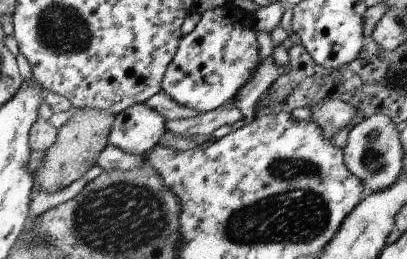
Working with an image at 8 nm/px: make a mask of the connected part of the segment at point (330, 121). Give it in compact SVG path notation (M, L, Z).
M338 99L324 100L316 106L310 106L310 110L310 120L322 128L328 140L332 140L334 135L350 124L350 120L356 116L356 108L350 102Z

